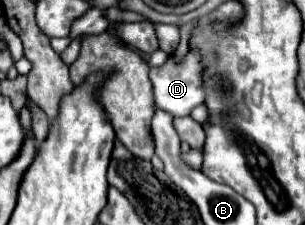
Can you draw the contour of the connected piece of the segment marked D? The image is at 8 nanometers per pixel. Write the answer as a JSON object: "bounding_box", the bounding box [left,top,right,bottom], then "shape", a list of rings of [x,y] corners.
{"bounding_box":[149,50,203,116],"shape":[[[189,50],[181,64],[169,58],[163,66],[151,68],[149,78],[153,82],[155,104],[167,110],[171,116],[189,116],[189,112],[203,104],[201,90],[201,66],[197,50]]]}

